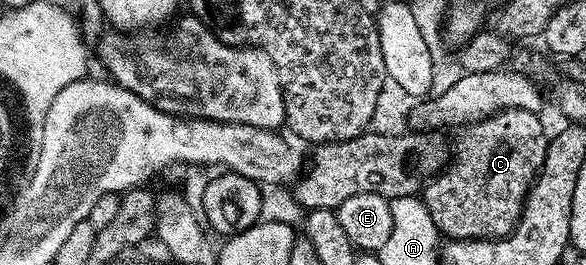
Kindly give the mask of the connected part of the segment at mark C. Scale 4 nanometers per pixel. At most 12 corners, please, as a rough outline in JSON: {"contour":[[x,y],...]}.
{"contour":[[540,113],[463,126],[423,186],[445,238],[507,237],[546,159]]}

